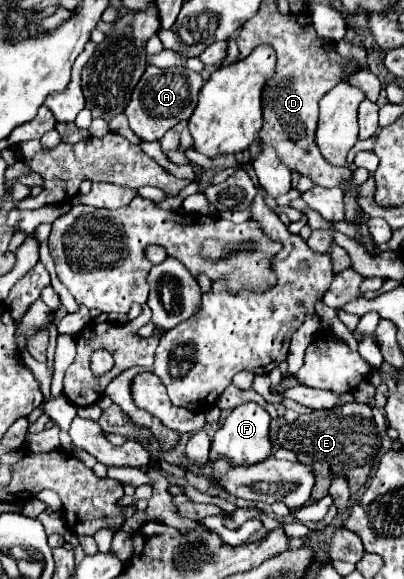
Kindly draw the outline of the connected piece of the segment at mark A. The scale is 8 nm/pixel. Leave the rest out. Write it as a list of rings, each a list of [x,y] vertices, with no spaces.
[[[148,66],[146,72],[142,74],[140,82],[136,84],[132,92],[132,100],[126,106],[124,114],[128,116],[132,132],[140,140],[160,140],[170,128],[174,128],[180,122],[186,122],[192,114],[192,110],[198,104],[198,92],[202,88],[202,76],[188,70],[186,66],[174,66],[174,68],[158,68],[158,66]]]

